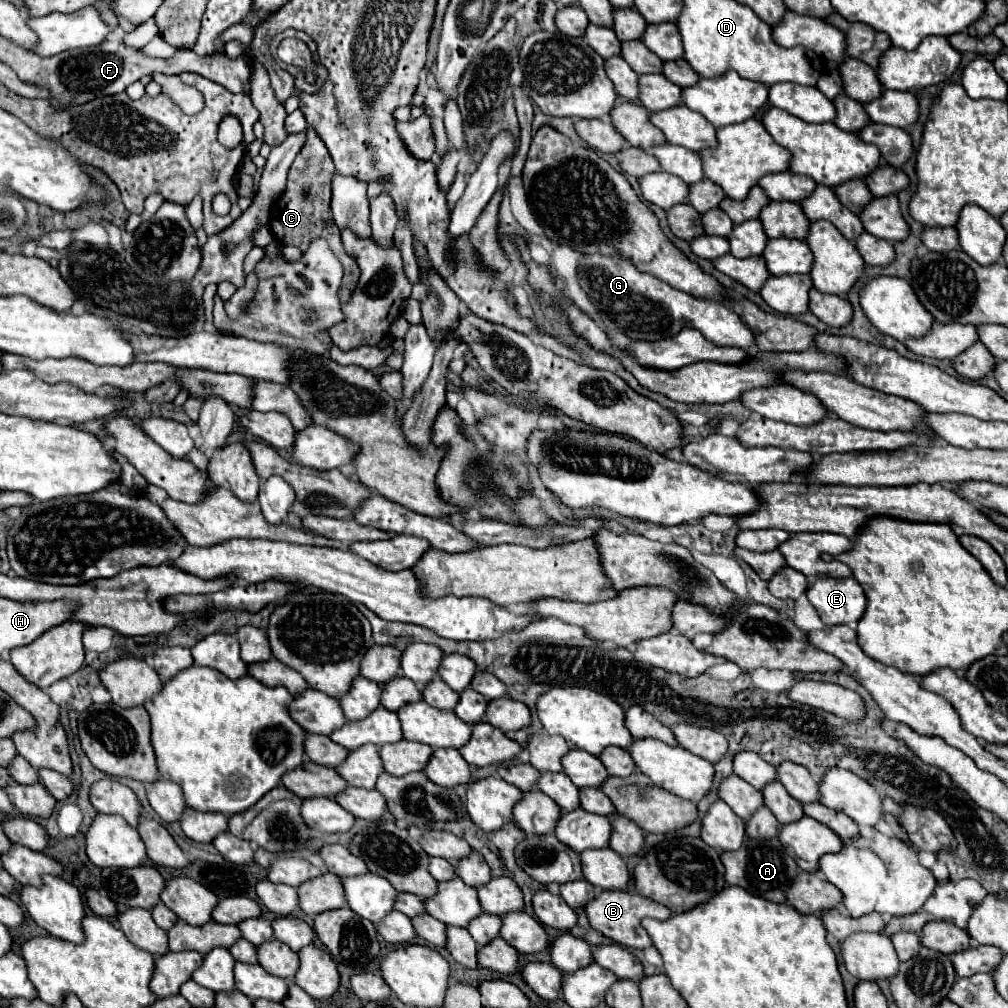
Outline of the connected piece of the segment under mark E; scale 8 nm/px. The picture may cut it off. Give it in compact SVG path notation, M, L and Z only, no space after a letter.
M815 579L807 589L807 599L825 625L857 623L867 607L863 587L853 579Z

